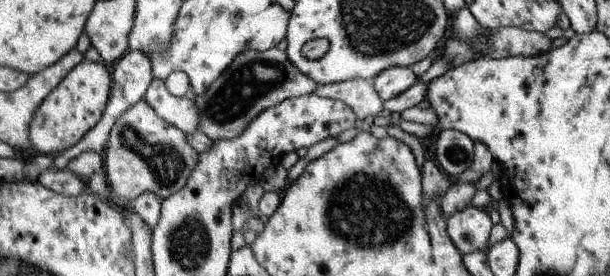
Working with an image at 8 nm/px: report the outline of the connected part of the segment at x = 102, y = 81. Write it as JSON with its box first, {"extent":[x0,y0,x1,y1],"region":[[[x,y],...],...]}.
{"extent":[28,59,111,155],"region":[[[83,59],[77,63],[45,96],[34,112],[28,128],[30,148],[49,155],[73,146],[101,118],[109,98],[111,81],[103,62],[91,63]]]}

